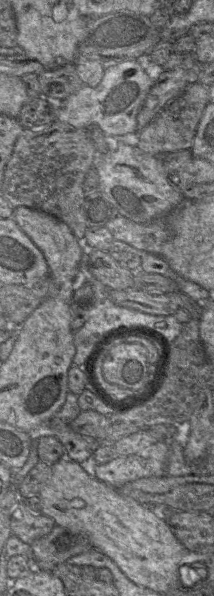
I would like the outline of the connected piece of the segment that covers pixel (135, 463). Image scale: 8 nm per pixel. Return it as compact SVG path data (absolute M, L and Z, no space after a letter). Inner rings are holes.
M159 441L137 454L117 456L108 463L100 464L95 459L94 476L114 488L140 478L162 477L166 475L169 451L169 442Z

